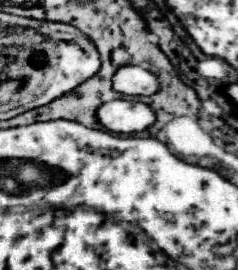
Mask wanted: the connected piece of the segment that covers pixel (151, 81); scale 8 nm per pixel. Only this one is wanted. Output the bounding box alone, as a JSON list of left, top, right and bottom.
[113,66,159,96]

